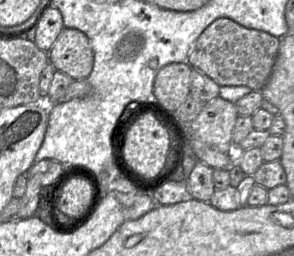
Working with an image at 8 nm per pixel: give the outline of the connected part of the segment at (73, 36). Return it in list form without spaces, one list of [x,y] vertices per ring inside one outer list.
[[[63,28],[50,51],[49,63],[74,80],[87,79],[94,65],[89,38],[80,30]]]

